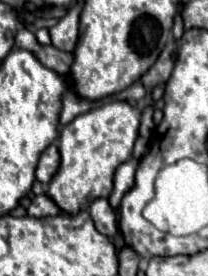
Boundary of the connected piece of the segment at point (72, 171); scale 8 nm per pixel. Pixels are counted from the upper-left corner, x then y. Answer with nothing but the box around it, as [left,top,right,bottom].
[47,100,141,214]

